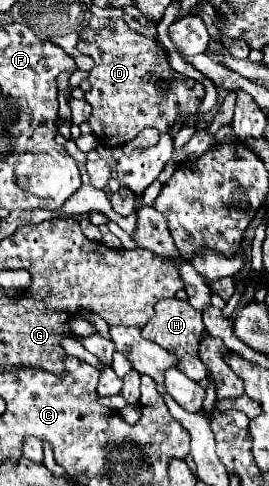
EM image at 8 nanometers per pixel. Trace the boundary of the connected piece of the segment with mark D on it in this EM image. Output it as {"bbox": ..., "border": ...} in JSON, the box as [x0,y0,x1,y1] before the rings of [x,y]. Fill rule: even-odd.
{"bbox":[77,16,205,146],"border":[[[91,16],[89,28],[93,32],[93,42],[79,40],[77,46],[95,58],[95,68],[89,76],[91,90],[85,92],[85,100],[93,108],[89,126],[93,128],[97,140],[103,142],[101,146],[123,146],[149,126],[157,128],[159,132],[167,132],[167,128],[175,126],[177,114],[187,114],[189,118],[197,114],[205,96],[205,88],[201,82],[177,74],[171,68],[169,56],[161,42],[133,32],[123,18]],[[103,26],[113,28],[113,38],[103,38],[99,34]],[[159,80],[167,80],[167,92],[159,92]]]}

